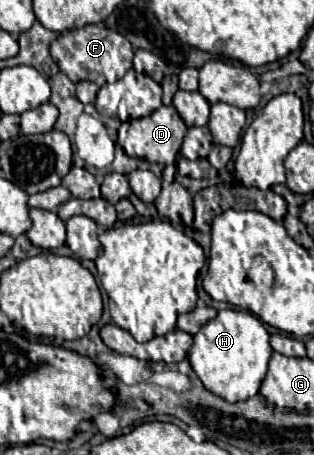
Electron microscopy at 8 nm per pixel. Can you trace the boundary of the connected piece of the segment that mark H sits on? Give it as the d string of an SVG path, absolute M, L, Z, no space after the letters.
M223 309L195 335L189 361L193 371L211 393L235 403L245 401L259 391L271 353L273 349L269 345L269 333L257 317L247 311Z

